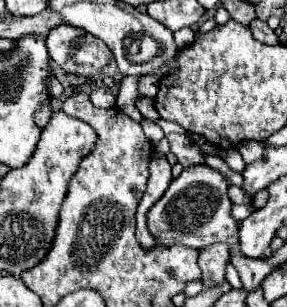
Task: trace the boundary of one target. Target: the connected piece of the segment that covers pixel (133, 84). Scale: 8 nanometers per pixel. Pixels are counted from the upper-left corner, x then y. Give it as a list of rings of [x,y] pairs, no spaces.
[[[126,76],[120,83],[116,107],[136,122],[141,122],[143,116],[135,107],[138,98],[137,84],[142,76]]]

